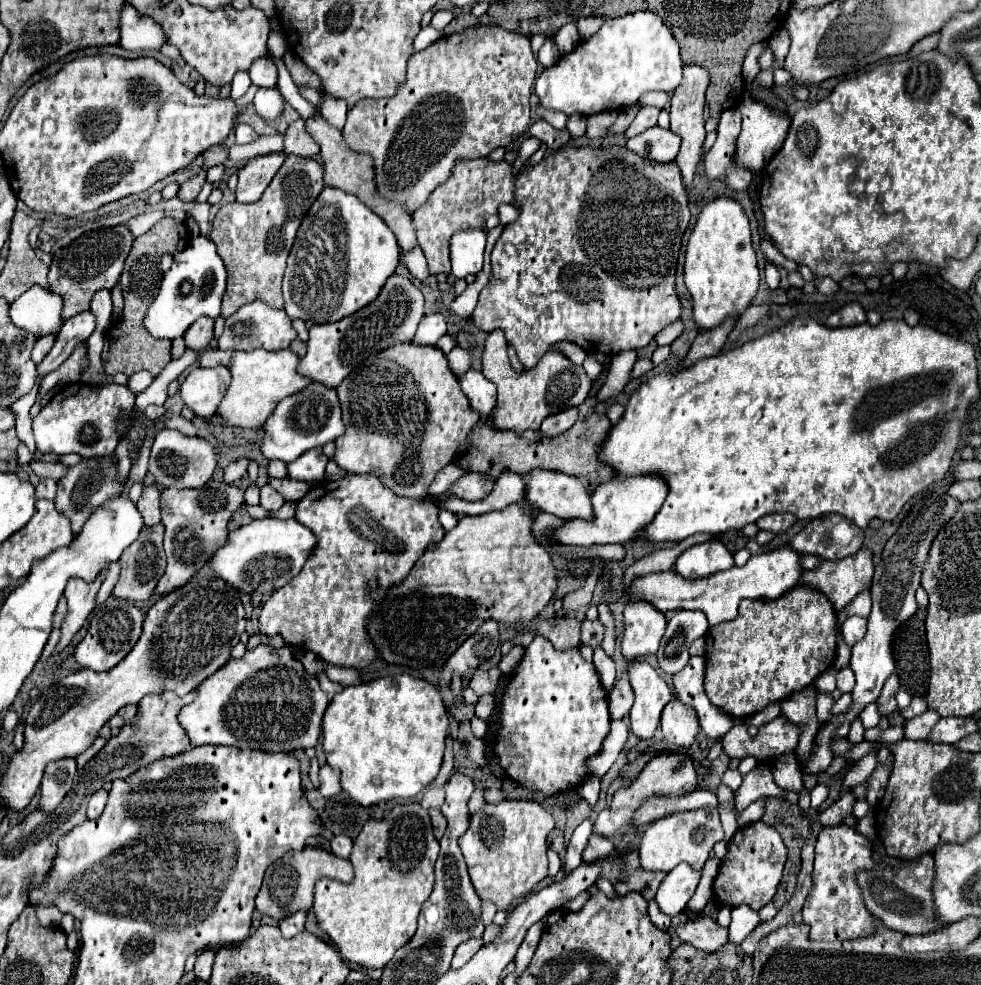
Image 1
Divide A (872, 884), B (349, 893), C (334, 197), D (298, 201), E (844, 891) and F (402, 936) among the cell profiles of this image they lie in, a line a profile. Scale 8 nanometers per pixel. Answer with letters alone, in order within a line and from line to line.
A
B F
C
D
E

